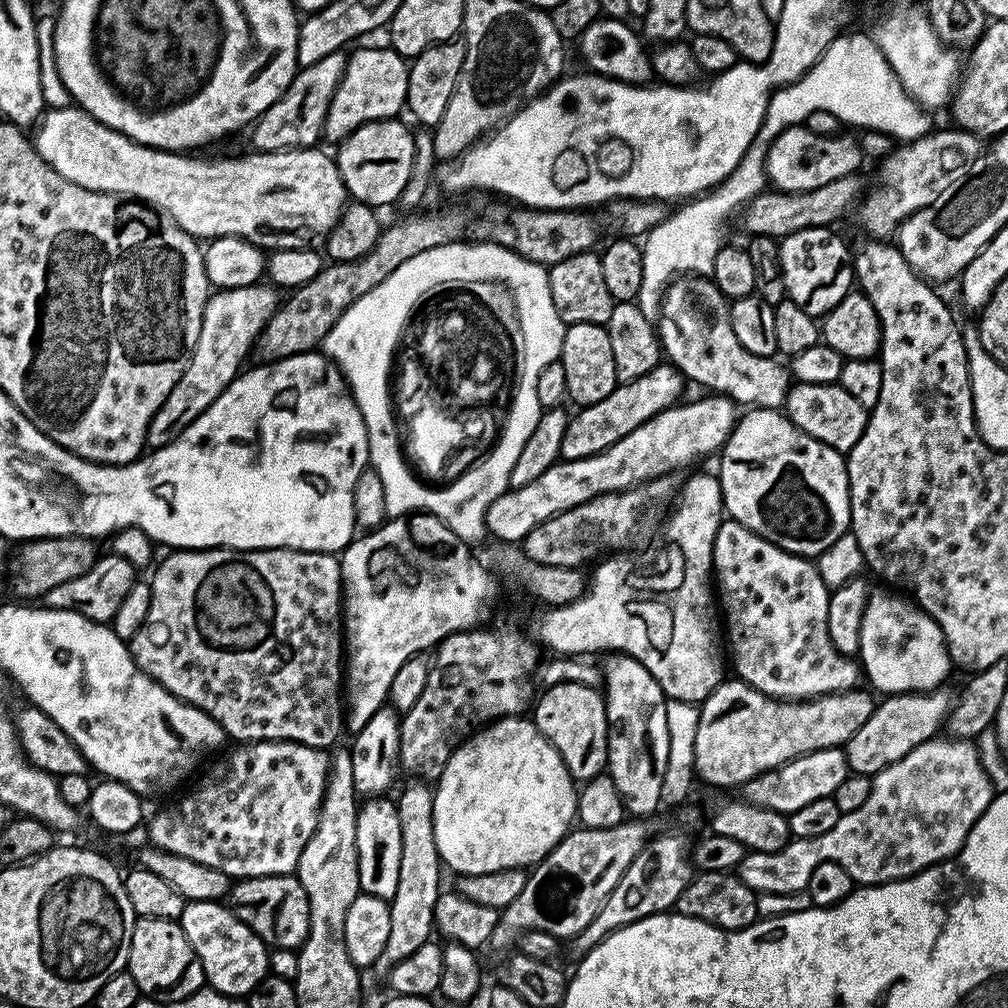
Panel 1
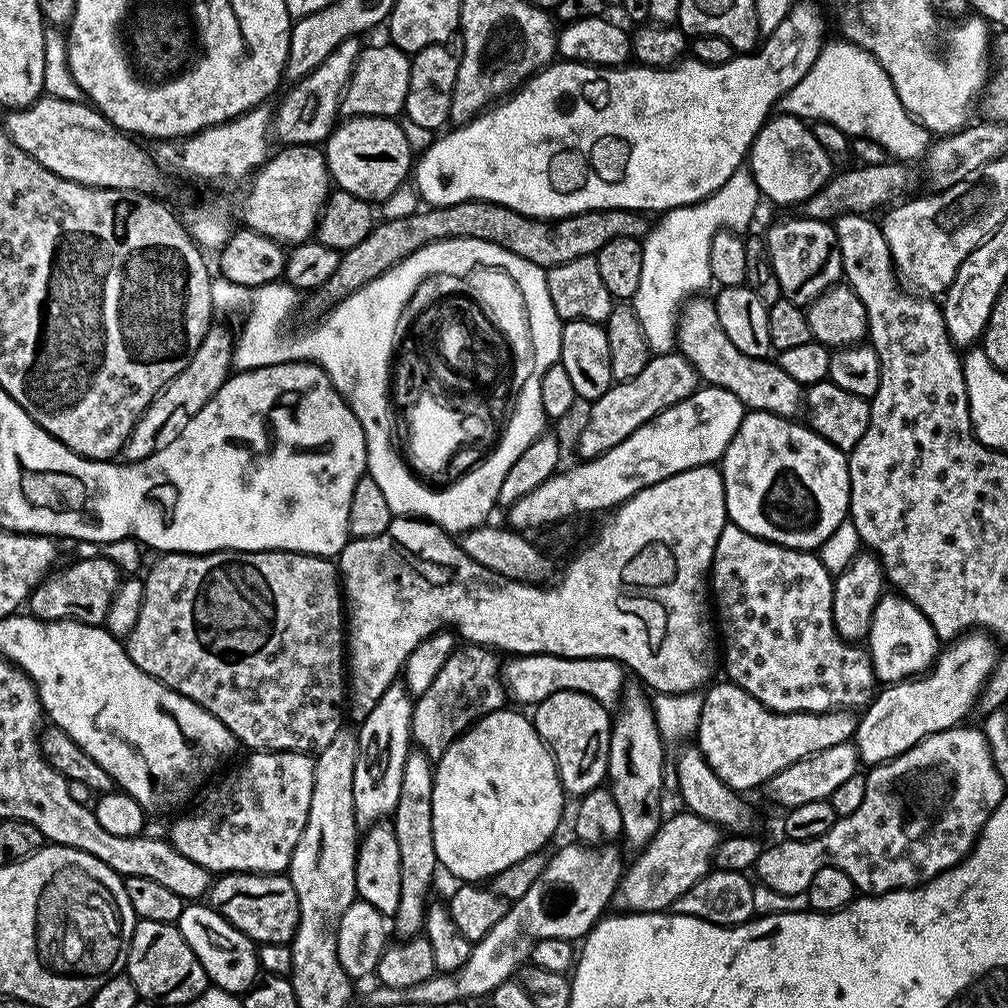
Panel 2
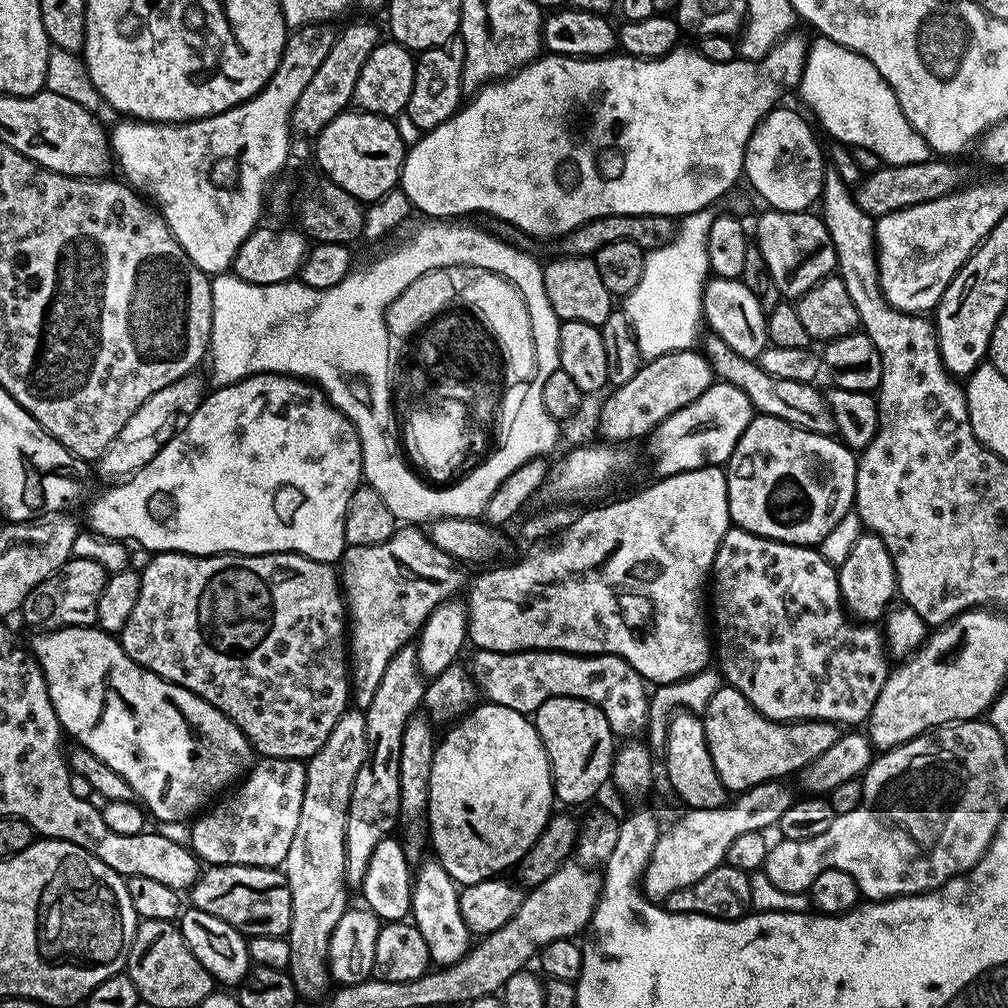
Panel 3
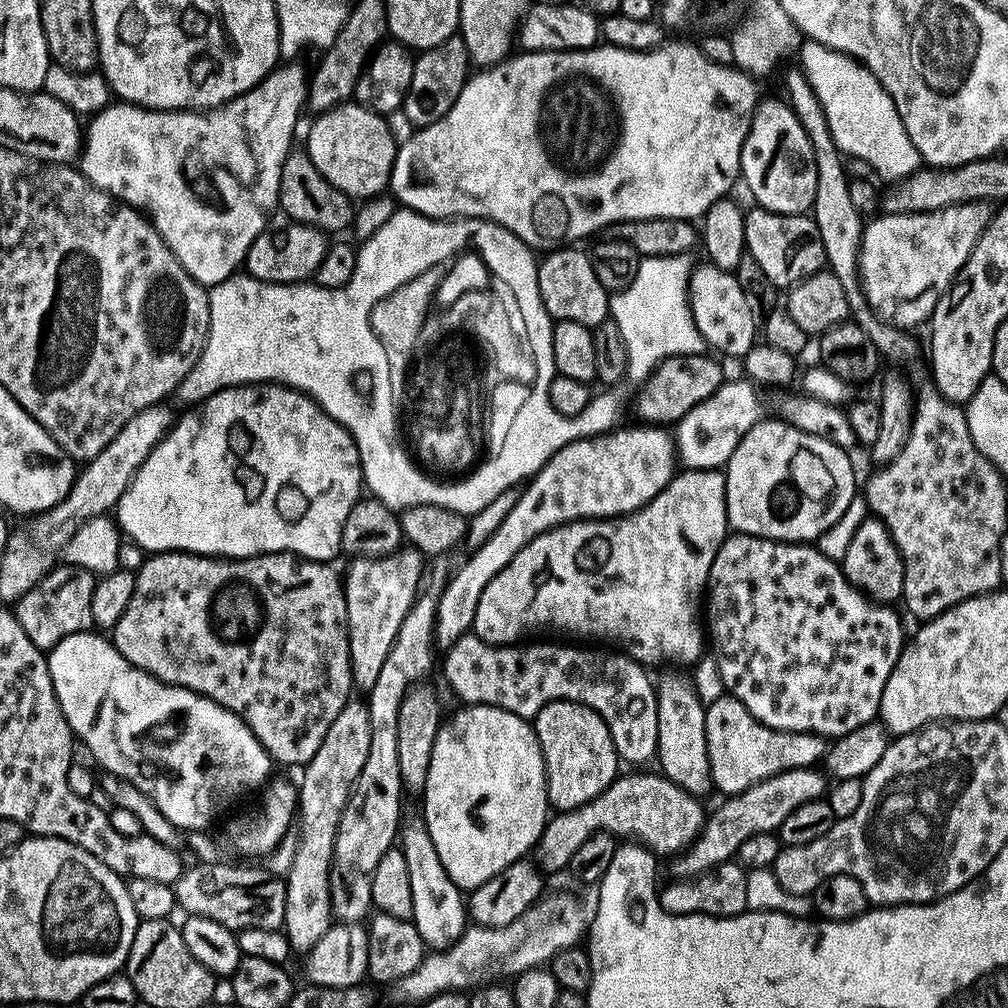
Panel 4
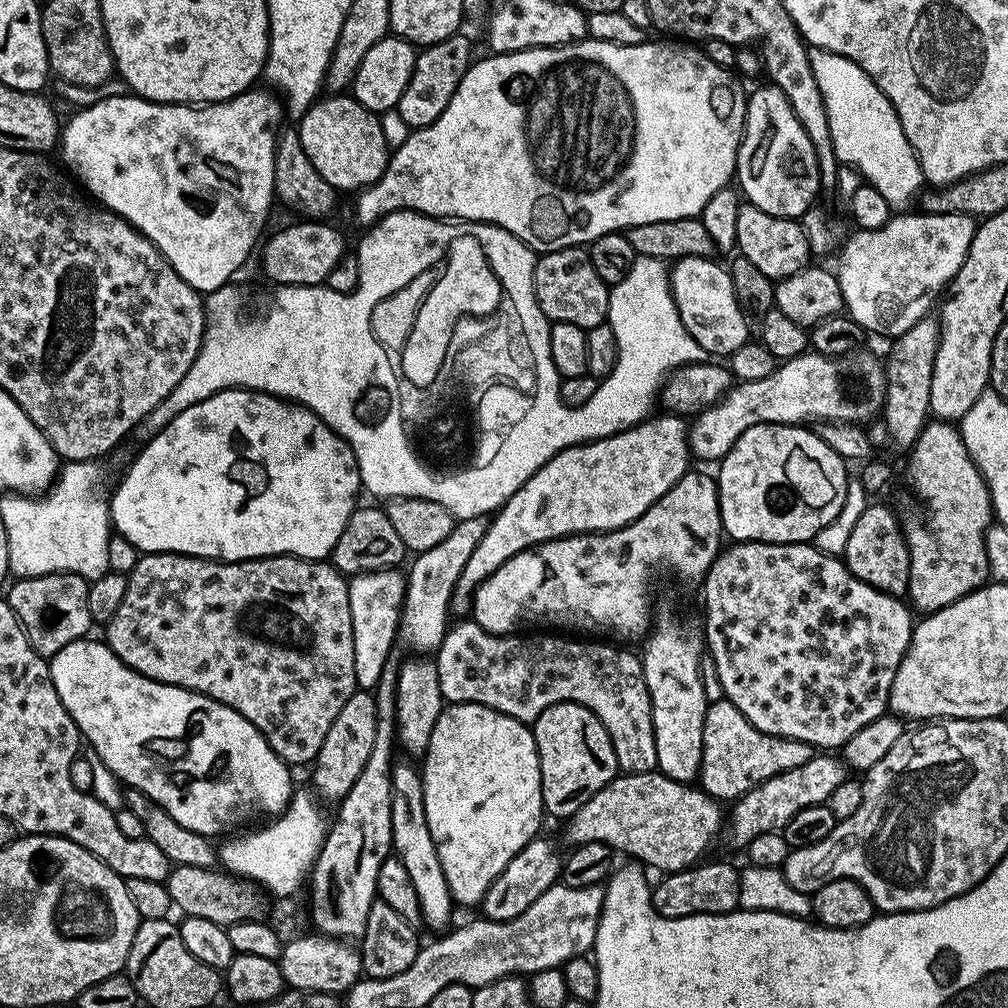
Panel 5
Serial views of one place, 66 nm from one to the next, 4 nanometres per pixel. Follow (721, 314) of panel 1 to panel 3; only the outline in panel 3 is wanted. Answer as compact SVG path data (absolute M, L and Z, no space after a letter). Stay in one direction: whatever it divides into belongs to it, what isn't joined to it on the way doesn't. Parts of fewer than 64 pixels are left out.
M708 334L703 337L703 340L702 351L708 357L709 363L712 364L713 373L723 383L741 388L746 394L746 398L750 398L753 409L759 415L782 418L782 422L790 422L802 430L823 436L832 436L836 432L832 409L825 400L825 393L821 390L819 392L815 383L790 382L790 378L779 380L766 374L757 361L747 360L734 354L734 350L730 350L730 346L726 346L726 342L722 342L722 338Z

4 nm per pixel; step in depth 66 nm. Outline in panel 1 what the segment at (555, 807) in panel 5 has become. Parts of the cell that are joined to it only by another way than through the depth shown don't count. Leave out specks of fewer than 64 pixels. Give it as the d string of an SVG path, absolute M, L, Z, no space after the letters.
M578 682L555 684L541 693L534 704L536 729L558 750L573 781L583 782L601 775L608 763L608 719L603 695Z

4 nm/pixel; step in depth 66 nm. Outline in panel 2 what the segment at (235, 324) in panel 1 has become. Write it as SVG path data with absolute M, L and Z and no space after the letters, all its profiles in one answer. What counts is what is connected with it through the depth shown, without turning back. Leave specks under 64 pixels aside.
M219 326L208 329L206 338L202 338L202 346L194 350L194 358L190 358L186 370L182 370L178 378L171 380L138 418L134 430L124 444L122 456L125 461L145 460L150 454L170 446L170 442L174 442L174 438L182 434L186 422L190 422L190 418L194 418L194 414L198 414L198 410L202 410L202 406L206 406L206 402L210 402L210 398L214 398L214 394L218 394L218 390L228 380L234 368L233 343L233 337L228 337L226 329Z

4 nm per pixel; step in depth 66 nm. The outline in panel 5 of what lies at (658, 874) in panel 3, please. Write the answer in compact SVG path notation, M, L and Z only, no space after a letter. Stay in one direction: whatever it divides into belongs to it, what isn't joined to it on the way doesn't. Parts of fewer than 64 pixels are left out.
M816 754L806 766L798 766L794 770L786 770L758 786L754 786L744 796L739 797L731 805L732 813L726 816L726 836L732 848L747 849L751 840L760 834L780 832L798 810L806 810L806 806L827 804L830 794L834 794L837 786L849 779L850 772L843 759L836 760L832 754Z

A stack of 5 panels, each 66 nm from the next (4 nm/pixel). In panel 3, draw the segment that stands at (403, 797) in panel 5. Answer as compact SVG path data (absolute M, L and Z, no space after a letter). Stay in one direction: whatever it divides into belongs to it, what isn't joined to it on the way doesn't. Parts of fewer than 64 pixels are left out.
M424 858L419 861L418 867L412 882L411 923L415 924L418 934L422 934L430 950L430 961L433 965L457 964L474 944L474 937L462 919L462 910L458 910L460 888L439 860Z

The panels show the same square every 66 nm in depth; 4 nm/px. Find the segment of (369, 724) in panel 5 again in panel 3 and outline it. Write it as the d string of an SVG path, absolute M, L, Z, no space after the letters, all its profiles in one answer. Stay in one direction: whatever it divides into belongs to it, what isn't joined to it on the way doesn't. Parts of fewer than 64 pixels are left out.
M349 708L331 730L318 754L305 765L306 790L303 791L301 817L282 865L291 896L290 930L286 937L290 962L286 971L301 999L323 999L330 990L329 938L350 904L345 878L346 818L349 817L354 778L367 756L364 713L361 709Z

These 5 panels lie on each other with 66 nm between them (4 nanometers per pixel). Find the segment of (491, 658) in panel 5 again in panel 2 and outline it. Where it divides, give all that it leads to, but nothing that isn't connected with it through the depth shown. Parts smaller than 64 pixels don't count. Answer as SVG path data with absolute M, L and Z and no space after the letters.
M550 654L533 656L513 655L503 665L502 679L507 695L520 704L535 706L541 704L550 694L562 690L574 690L594 698L604 708L612 710L619 705L626 687L626 669L617 660L610 658L566 658Z

